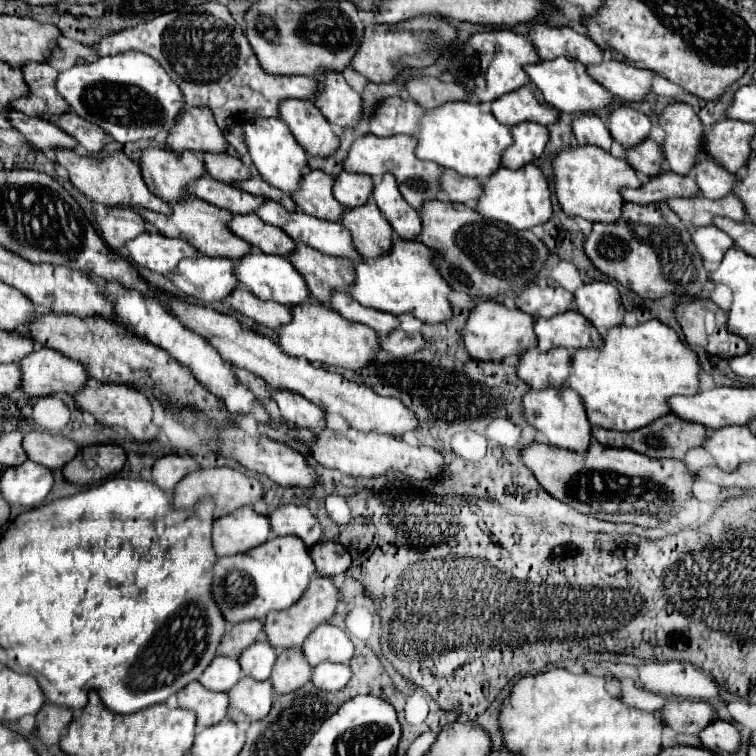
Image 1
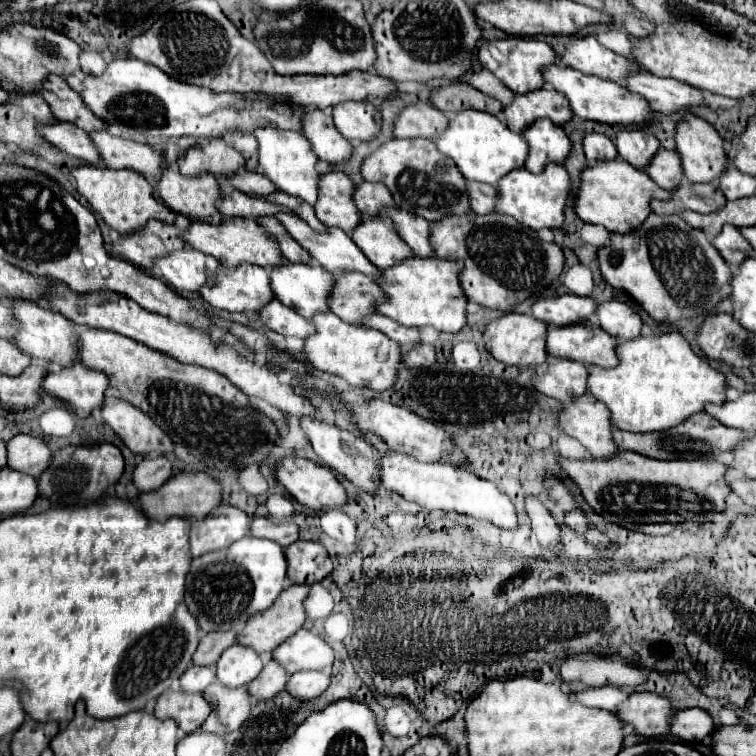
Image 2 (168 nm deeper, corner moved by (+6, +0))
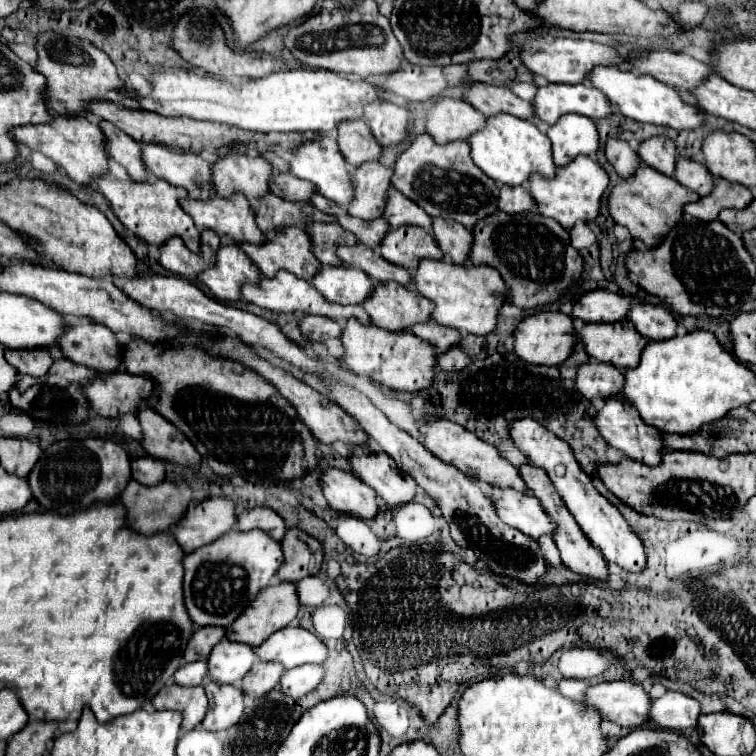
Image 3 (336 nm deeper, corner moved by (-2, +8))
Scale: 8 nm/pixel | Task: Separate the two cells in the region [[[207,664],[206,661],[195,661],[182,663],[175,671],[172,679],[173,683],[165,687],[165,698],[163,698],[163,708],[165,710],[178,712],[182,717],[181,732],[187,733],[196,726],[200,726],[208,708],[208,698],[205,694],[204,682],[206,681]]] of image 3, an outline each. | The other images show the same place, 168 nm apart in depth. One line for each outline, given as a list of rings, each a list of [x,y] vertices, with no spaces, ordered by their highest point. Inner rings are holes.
[[[195,661],[191,663],[182,663],[175,671],[172,679],[173,683],[180,687],[195,687],[204,684],[207,675],[206,661]]]
[[[171,683],[165,687],[163,698],[165,710],[178,712],[182,717],[181,732],[187,733],[200,726],[208,708],[208,698],[204,685],[195,687],[180,687]]]

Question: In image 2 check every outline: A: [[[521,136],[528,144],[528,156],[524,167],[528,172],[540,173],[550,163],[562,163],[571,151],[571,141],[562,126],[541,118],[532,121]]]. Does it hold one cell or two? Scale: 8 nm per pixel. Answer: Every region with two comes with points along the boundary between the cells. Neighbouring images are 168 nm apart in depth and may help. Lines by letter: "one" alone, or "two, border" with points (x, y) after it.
A: one

